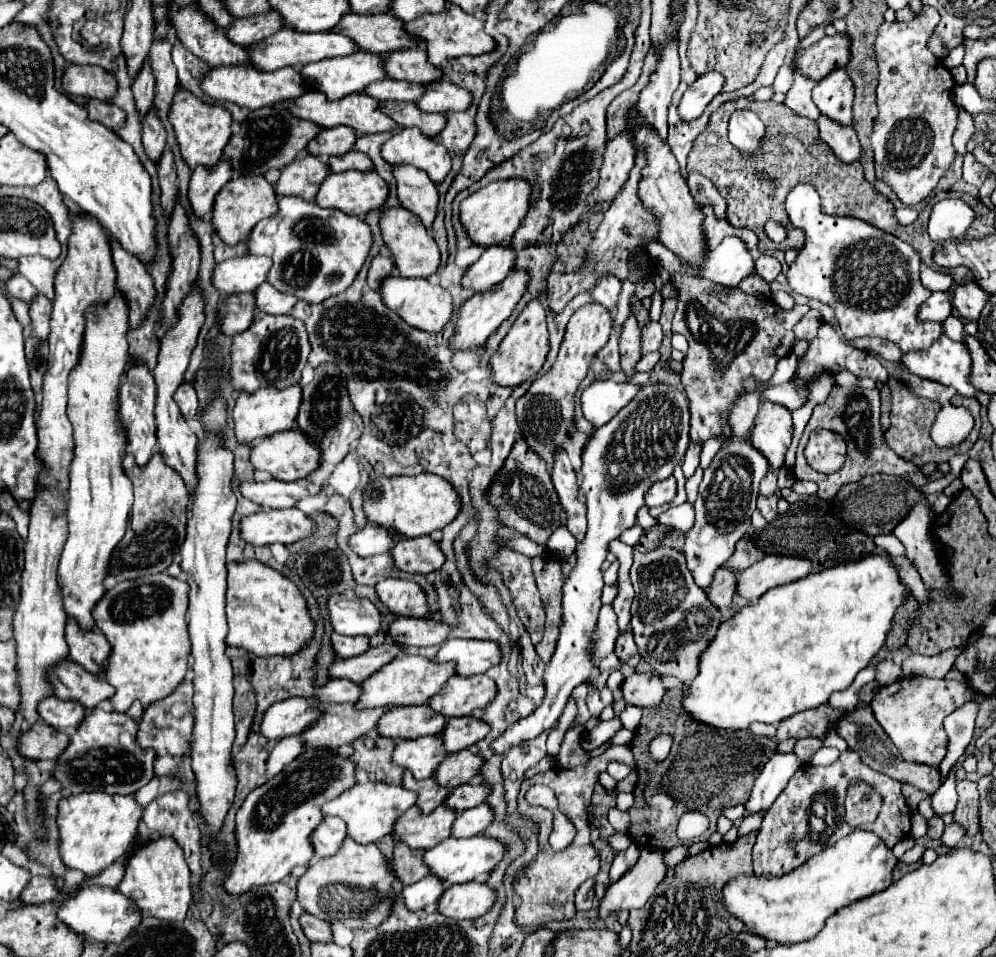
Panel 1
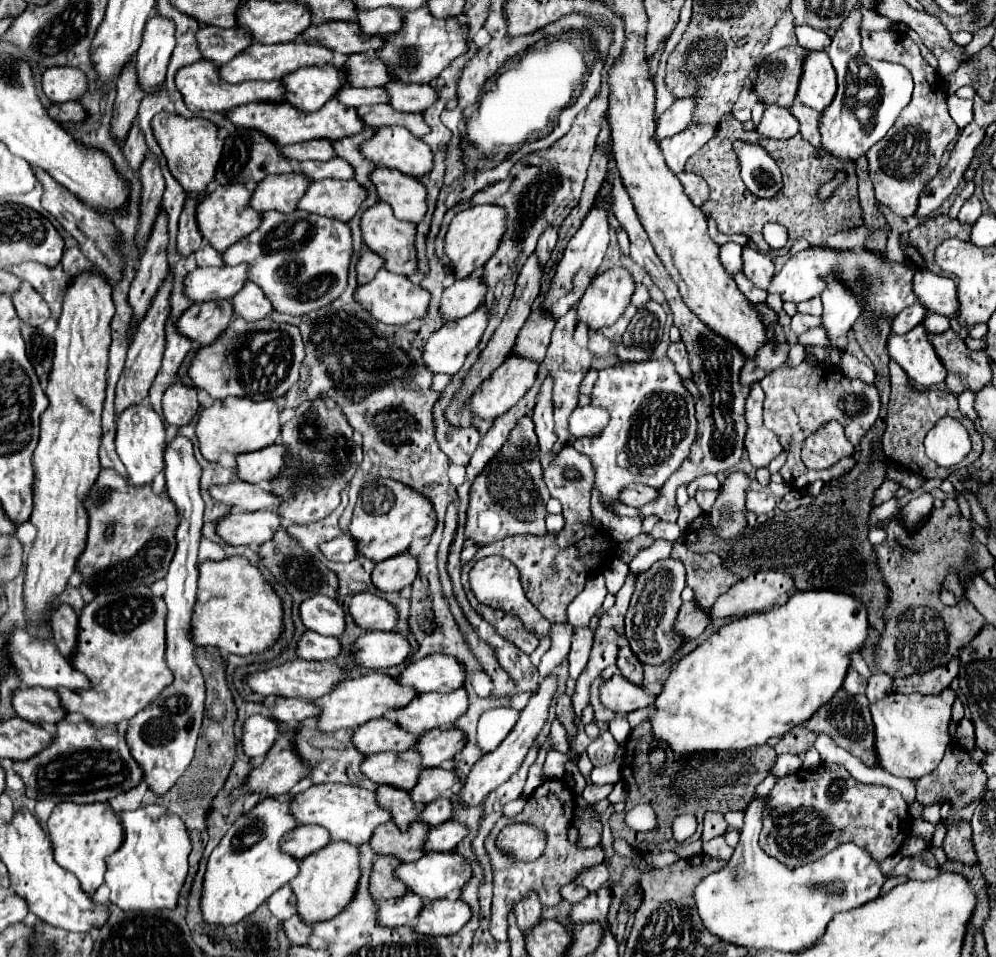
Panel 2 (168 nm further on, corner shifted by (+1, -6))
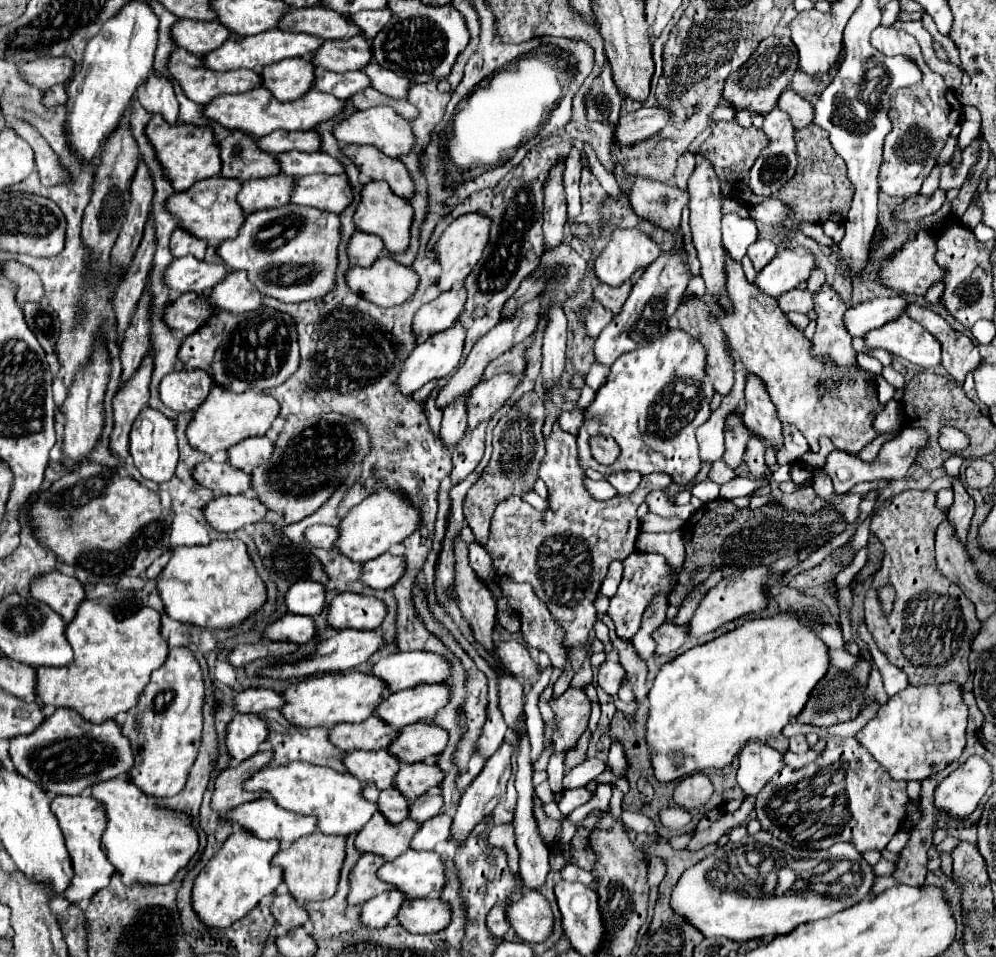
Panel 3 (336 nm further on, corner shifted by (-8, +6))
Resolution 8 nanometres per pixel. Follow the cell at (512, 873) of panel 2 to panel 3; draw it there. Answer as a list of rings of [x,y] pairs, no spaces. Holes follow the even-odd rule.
[[[506,899],[506,903],[504,905],[496,905],[494,909],[490,909],[490,913],[486,915],[486,927],[488,927],[488,931],[492,933],[492,937],[496,937],[496,939],[502,939],[504,937],[504,933],[510,929],[510,925],[508,925],[508,921],[506,921],[506,905],[508,905],[508,901],[510,899]]]

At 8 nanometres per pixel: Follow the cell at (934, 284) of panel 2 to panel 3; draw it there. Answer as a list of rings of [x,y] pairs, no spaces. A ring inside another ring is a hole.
[[[920,231],[914,239],[906,241],[898,251],[894,251],[890,257],[882,259],[880,269],[878,269],[878,279],[882,287],[894,289],[900,295],[926,295],[928,287],[936,281],[944,279],[944,269],[938,267],[938,263],[934,261],[934,237],[930,231]]]

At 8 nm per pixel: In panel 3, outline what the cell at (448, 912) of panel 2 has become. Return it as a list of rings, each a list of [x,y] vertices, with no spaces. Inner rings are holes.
[[[408,899],[402,903],[396,919],[408,933],[438,933],[450,923],[450,907],[440,899]]]

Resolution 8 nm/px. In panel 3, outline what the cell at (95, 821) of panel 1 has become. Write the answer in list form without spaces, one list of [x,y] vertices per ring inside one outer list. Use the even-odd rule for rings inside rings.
[[[56,795],[52,801],[52,813],[56,815],[60,829],[64,833],[64,843],[66,843],[72,869],[74,869],[72,885],[70,889],[66,889],[64,899],[70,905],[76,905],[82,899],[90,899],[98,889],[104,889],[114,875],[114,865],[106,861],[106,855],[100,849],[100,837],[106,827],[106,813],[102,811],[102,805],[96,799],[86,797],[86,795],[76,795],[76,797]]]

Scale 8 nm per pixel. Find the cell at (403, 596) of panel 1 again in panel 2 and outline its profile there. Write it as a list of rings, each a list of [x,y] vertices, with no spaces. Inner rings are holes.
[[[357,593],[349,611],[365,631],[393,631],[399,621],[399,611],[373,593]]]

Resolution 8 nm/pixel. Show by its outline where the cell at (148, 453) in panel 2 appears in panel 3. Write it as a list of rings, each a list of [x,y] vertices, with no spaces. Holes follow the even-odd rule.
[[[150,407],[142,409],[142,413],[133,423],[132,433],[130,433],[130,455],[134,459],[136,469],[142,473],[144,479],[150,479],[156,483],[170,481],[174,471],[176,471],[176,463],[178,463],[178,445],[176,445],[174,421],[170,421],[168,417],[164,417],[156,409],[150,409]]]

